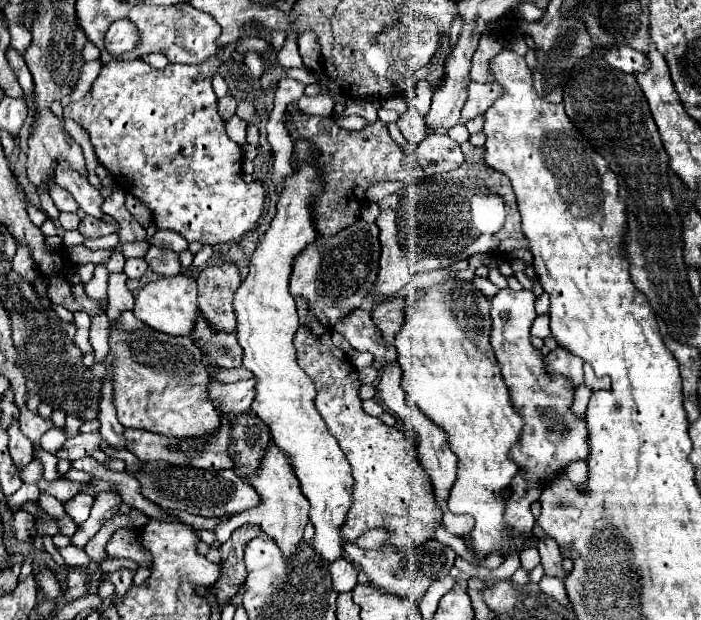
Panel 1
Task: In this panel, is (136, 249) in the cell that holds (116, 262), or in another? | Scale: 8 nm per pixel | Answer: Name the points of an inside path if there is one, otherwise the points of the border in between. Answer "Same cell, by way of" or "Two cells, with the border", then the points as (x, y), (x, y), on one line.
Two cells, with the border (113, 252), (121, 251), (126, 259)

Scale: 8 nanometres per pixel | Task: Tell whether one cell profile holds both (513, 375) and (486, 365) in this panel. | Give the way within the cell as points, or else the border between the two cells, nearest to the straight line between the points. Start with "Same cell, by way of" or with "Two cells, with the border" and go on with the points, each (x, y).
Two cells, with the border (491, 311), (491, 346), (498, 360), (502, 377), (510, 390), (512, 405), (515, 406), (516, 411), (524, 418), (523, 429)

